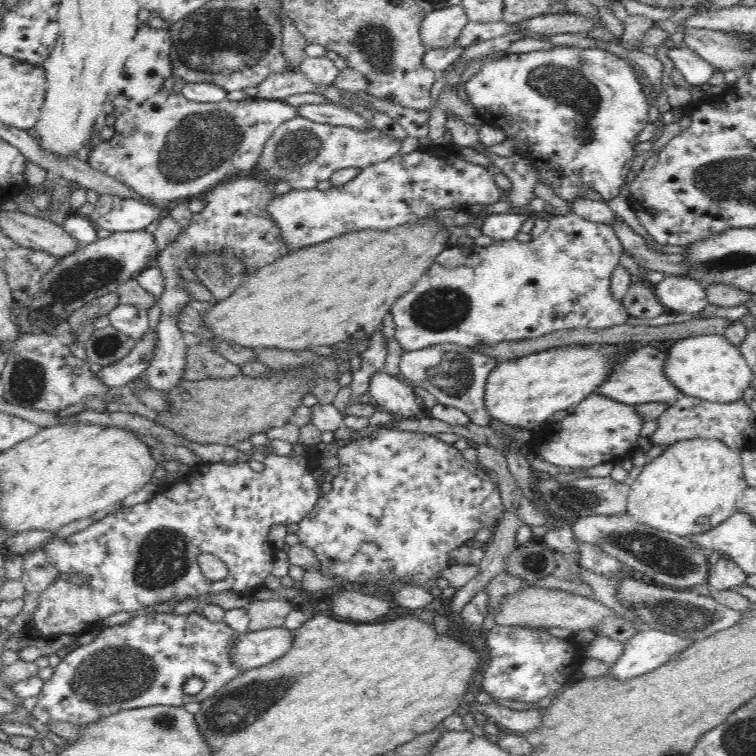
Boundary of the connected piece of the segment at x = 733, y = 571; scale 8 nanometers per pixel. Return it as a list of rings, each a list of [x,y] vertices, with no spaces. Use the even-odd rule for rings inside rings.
[[[712,552],[708,558],[708,586],[710,589],[731,589],[738,585],[744,585],[747,574],[730,557],[718,552]]]

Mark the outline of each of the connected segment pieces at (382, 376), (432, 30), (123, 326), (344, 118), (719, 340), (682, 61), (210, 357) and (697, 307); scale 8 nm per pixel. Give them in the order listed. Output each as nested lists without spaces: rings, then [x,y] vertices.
[[[385,370],[377,372],[371,378],[368,395],[375,400],[377,408],[388,411],[392,415],[404,416],[411,419],[419,411],[414,389],[387,374]]]
[[[462,4],[444,7],[424,17],[420,24],[420,37],[426,48],[455,47],[455,40],[468,21]]]
[[[119,305],[107,317],[110,326],[138,342],[149,331],[148,312],[132,305]]]
[[[334,103],[304,104],[297,107],[297,114],[318,123],[354,127],[356,129],[371,129],[370,121],[353,112],[348,107]]]
[[[704,334],[680,339],[666,352],[664,375],[680,392],[705,401],[732,403],[751,387],[752,369],[740,349],[724,335]]]
[[[669,44],[668,58],[674,62],[675,68],[692,86],[706,84],[714,74],[715,67],[691,48],[685,45]]]
[[[199,343],[188,347],[182,380],[227,379],[242,375],[240,366],[230,362],[218,351],[212,351],[208,345]]]
[[[666,275],[652,288],[661,304],[677,313],[696,315],[709,304],[704,285],[686,275]]]

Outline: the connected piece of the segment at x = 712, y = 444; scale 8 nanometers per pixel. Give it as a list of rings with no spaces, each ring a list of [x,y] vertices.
[[[717,438],[678,440],[668,446],[668,450],[651,462],[648,461],[637,478],[630,482],[627,513],[642,524],[683,537],[716,528],[737,511],[736,501],[748,488],[744,480],[741,454]]]

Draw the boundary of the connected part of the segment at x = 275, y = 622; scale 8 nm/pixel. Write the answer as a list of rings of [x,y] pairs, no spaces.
[[[254,600],[249,606],[250,632],[269,628],[284,627],[288,613],[292,611],[292,605],[286,600]]]

